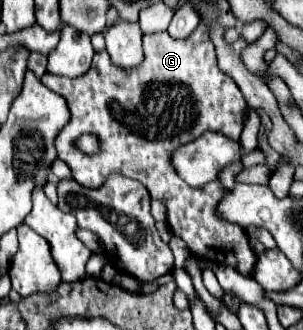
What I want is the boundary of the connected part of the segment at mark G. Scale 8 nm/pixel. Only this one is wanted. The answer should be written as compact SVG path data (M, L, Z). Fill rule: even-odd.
M203 21L187 39L173 39L169 33L143 35L143 47L145 47L145 59L137 69L117 69L109 61L109 53L99 51L93 57L91 69L81 77L71 79L71 77L53 75L53 73L45 73L41 77L43 85L47 85L51 91L65 97L71 111L69 125L55 139L57 153L71 167L73 179L85 187L101 187L107 181L107 177L113 173L121 173L129 179L141 181L151 193L151 199L159 199L167 207L167 221L171 231L187 243L189 251L195 257L229 265L237 269L241 275L253 277L253 265L257 263L257 255L253 253L249 245L247 231L229 221L221 221L215 211L221 197L225 197L227 189L219 181L211 181L209 185L203 185L203 187L185 185L185 181L181 181L181 177L177 177L177 171L173 169L173 153L177 151L179 145L193 141L193 127L195 127L195 133L221 131L227 137L239 140L243 123L245 123L245 113L247 113L245 97L239 91L237 83L227 73L221 73L221 69L217 67L215 45L213 41L209 41L209 27L205 27ZM83 133L93 133L99 137L101 151L97 155L87 155L75 145L75 141Z

